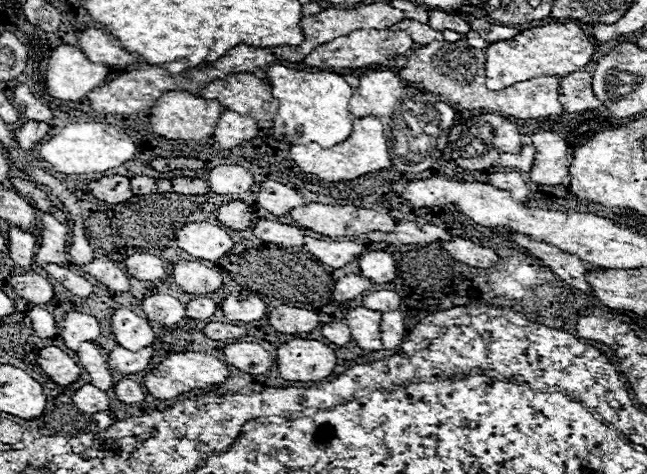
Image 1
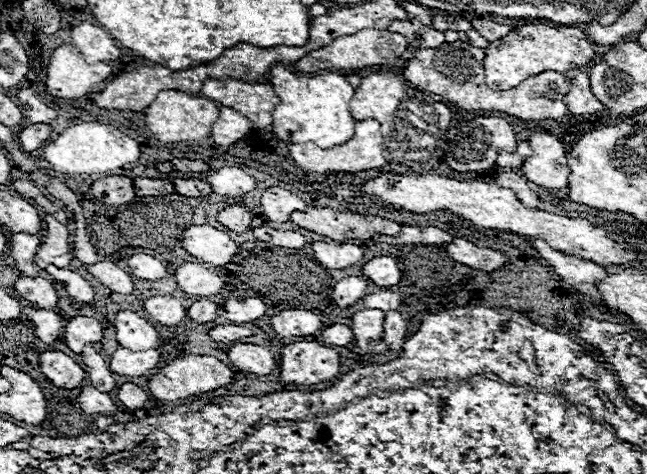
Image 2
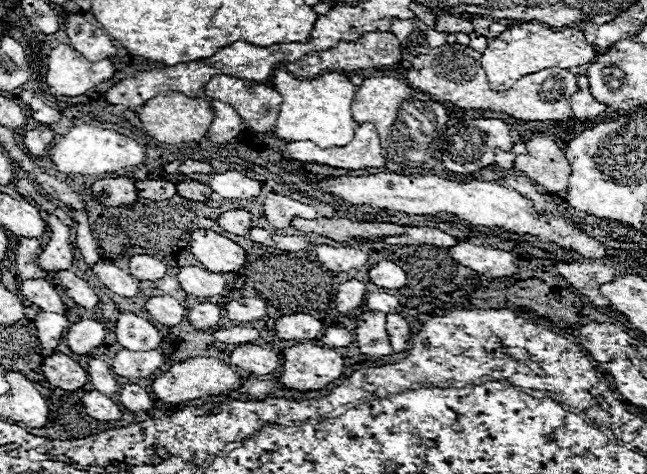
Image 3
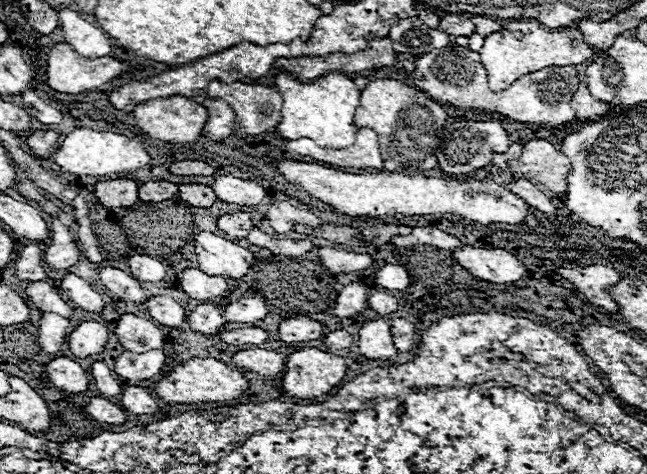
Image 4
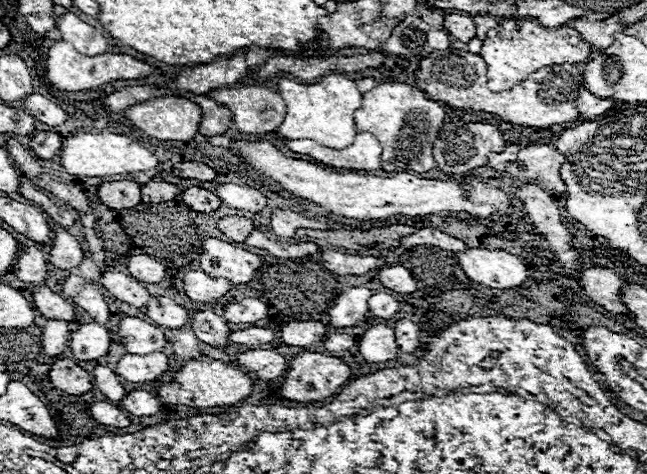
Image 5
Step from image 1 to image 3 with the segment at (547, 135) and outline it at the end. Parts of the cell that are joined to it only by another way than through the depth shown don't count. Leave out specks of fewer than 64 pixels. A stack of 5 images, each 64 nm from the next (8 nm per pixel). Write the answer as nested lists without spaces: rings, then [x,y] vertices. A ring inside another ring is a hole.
[[[540,136],[530,138],[526,142],[526,148],[528,154],[518,156],[514,168],[524,172],[534,184],[548,188],[550,192],[566,190],[570,176],[570,162],[566,160],[558,144],[548,136]]]

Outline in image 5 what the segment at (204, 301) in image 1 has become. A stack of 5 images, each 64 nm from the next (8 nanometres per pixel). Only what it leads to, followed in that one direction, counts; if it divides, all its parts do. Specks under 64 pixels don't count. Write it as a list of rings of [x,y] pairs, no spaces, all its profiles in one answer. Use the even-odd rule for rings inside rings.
[[[204,308],[204,310],[194,312],[192,330],[198,334],[200,340],[206,340],[206,344],[214,344],[220,348],[230,344],[226,340],[226,336],[230,334],[230,330],[226,326],[226,318],[216,314],[212,308]]]

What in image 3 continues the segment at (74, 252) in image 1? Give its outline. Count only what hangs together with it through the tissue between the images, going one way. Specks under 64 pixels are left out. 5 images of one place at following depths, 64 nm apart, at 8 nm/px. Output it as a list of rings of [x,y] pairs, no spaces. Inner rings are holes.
[[[77,210],[73,212],[73,220],[78,223],[76,245],[80,250],[84,262],[94,265],[99,262],[102,257],[100,254],[100,248],[98,244],[96,244],[96,238],[94,238],[90,229],[88,217],[84,211]],[[75,212],[77,212],[77,214]]]

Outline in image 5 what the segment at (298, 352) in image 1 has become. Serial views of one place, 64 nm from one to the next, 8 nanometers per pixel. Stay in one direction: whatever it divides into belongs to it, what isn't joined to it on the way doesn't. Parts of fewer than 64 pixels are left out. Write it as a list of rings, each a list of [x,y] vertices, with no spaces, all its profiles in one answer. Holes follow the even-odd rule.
[[[302,352],[292,358],[282,384],[282,396],[294,402],[324,400],[350,378],[350,368],[342,358],[320,352]]]

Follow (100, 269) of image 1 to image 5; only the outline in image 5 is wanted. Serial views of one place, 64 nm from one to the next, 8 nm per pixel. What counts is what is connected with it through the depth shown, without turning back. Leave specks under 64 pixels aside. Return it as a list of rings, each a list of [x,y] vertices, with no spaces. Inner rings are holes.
[[[102,272],[102,286],[118,300],[142,308],[148,304],[150,294],[148,290],[130,274],[122,274],[122,272]]]

